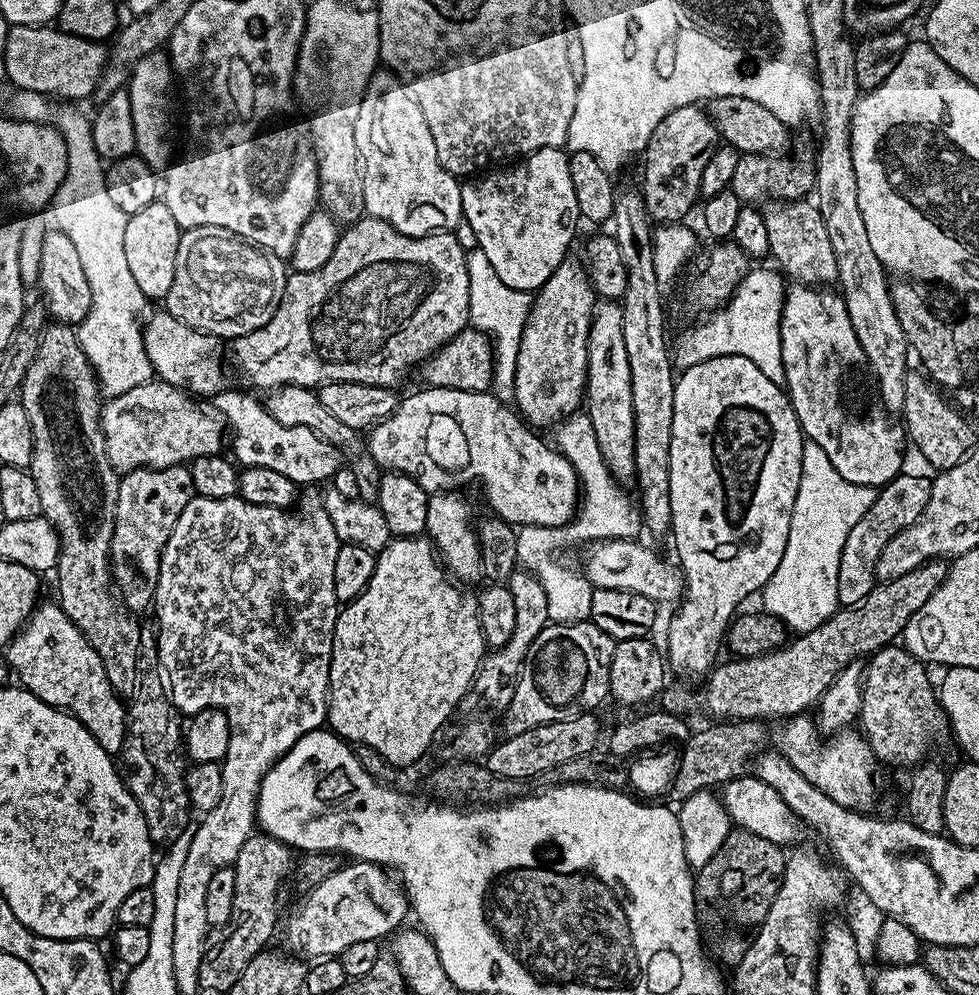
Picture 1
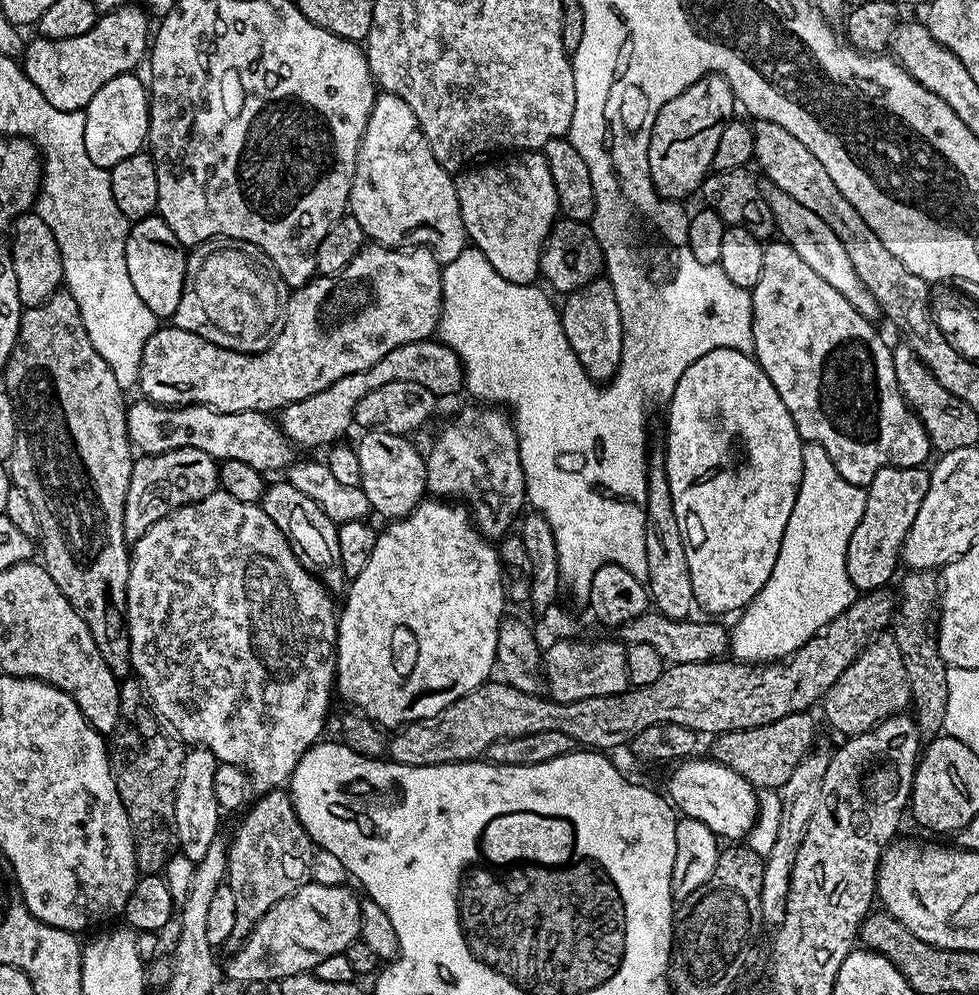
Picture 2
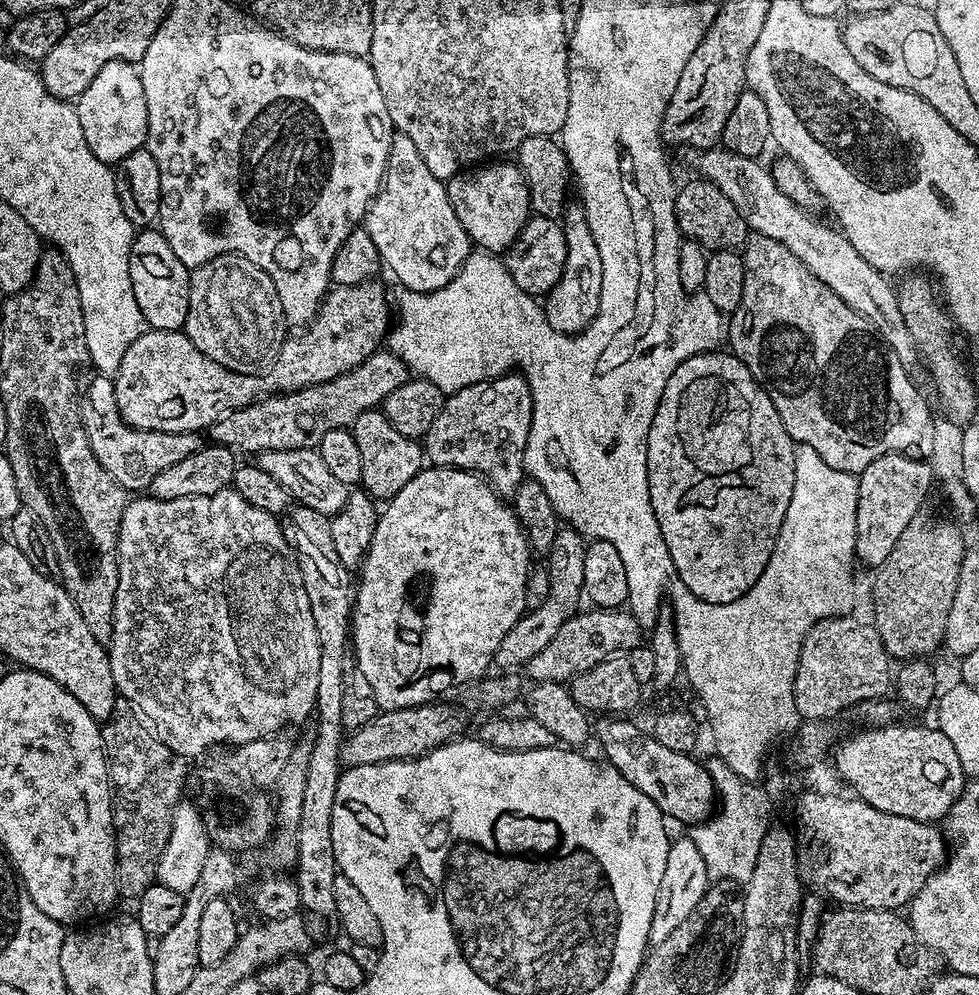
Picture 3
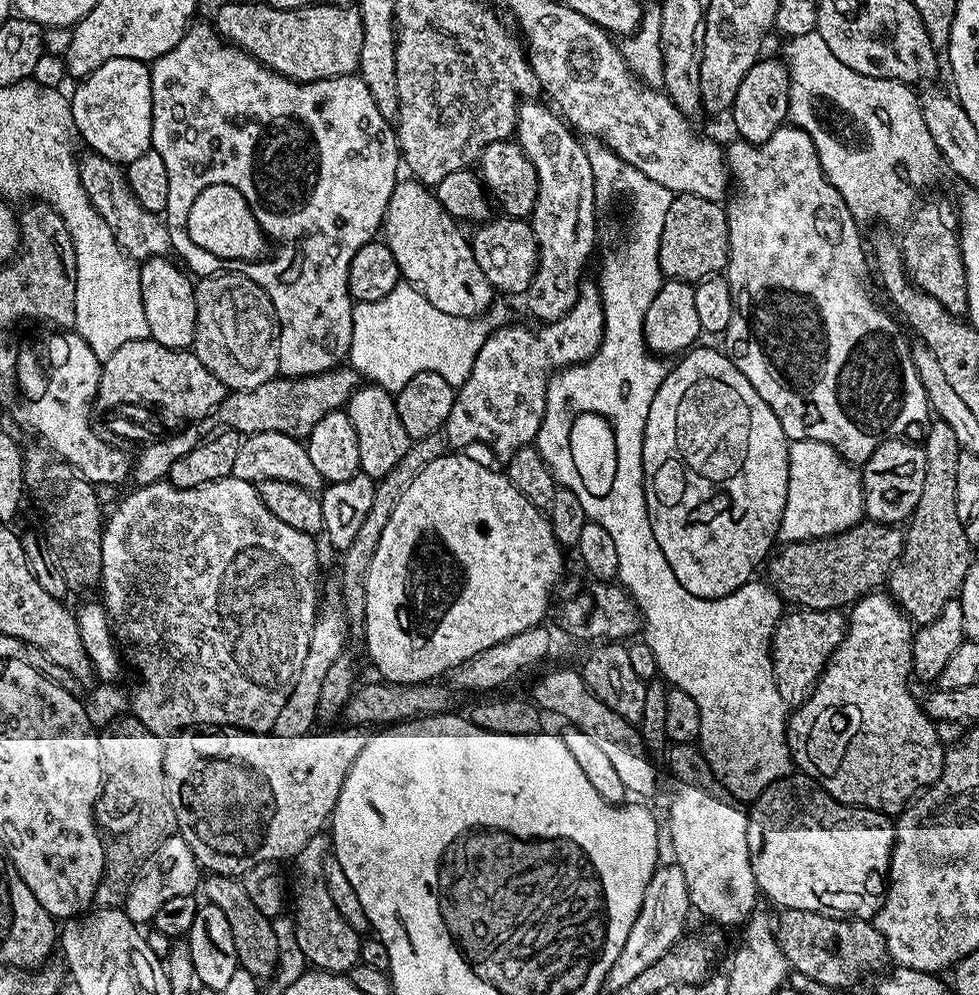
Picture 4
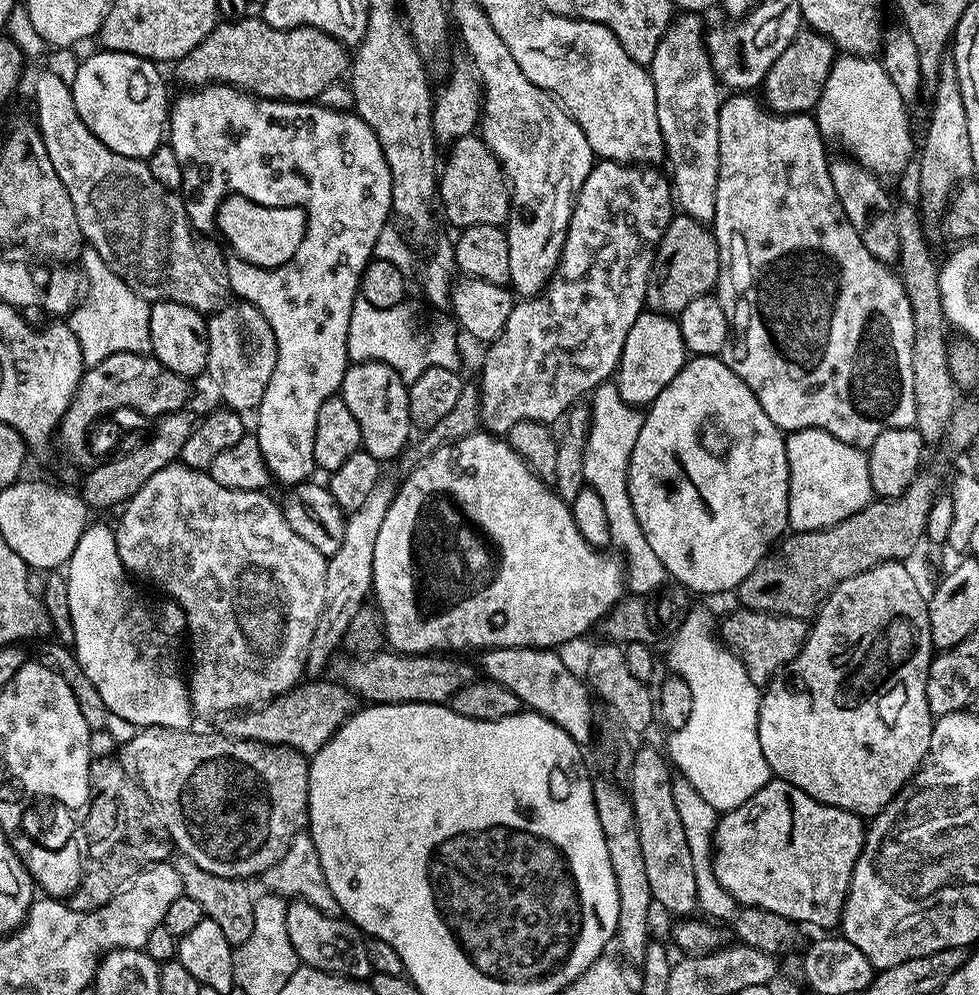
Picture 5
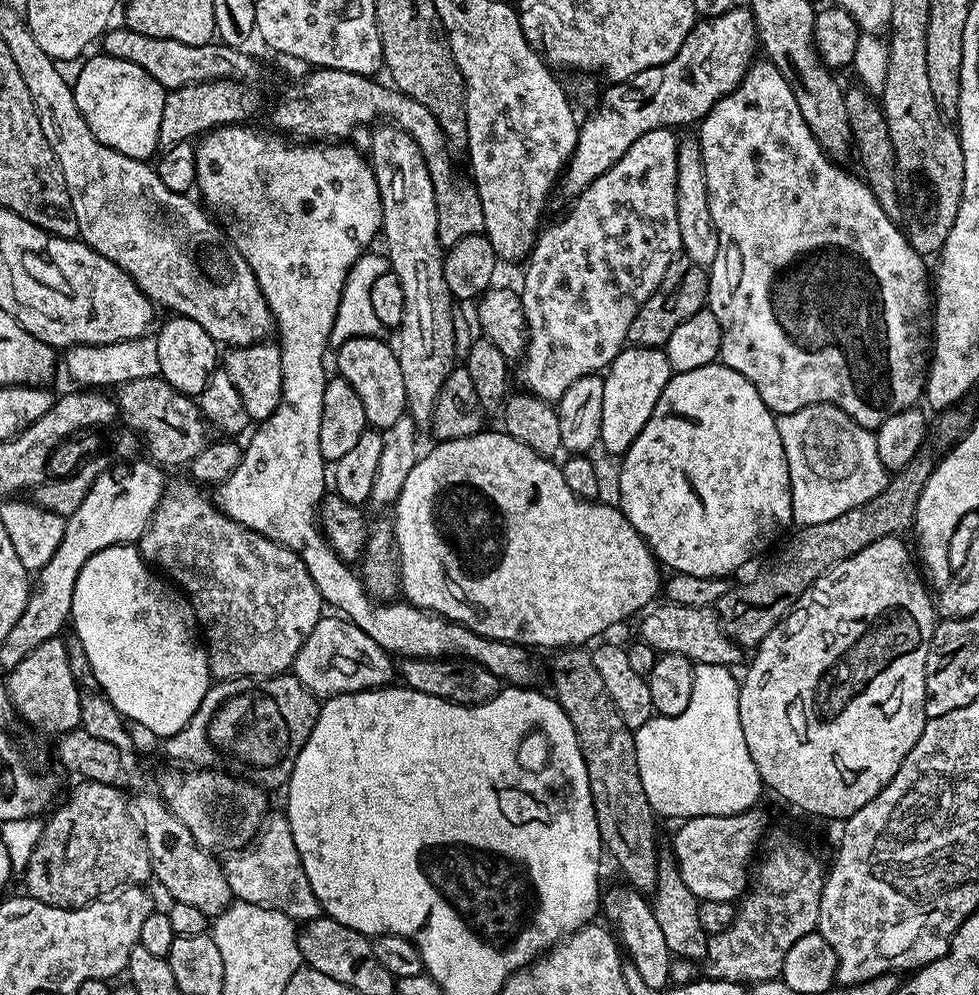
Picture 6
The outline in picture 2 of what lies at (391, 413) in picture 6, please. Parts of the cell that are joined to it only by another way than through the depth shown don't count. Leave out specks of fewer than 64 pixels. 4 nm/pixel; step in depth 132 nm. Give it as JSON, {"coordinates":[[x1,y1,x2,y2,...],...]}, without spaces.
{"coordinates":[[381,428,365,431,363,435,354,444,358,462,362,465,360,488,366,494,375,515,385,516,388,522,401,520,417,508,428,492,425,453,419,452,408,436,390,434]]}

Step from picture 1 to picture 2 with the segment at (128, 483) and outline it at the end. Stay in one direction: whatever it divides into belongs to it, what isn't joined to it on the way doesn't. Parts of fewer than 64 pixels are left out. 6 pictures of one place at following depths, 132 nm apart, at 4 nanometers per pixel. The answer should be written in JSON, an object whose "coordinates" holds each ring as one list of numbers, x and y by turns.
{"coordinates":[[179,448,157,456,141,455,132,461,130,490,126,490,124,507,124,536,134,542,146,534,154,522,166,518,184,504,193,504,217,491,220,464,206,450]]}

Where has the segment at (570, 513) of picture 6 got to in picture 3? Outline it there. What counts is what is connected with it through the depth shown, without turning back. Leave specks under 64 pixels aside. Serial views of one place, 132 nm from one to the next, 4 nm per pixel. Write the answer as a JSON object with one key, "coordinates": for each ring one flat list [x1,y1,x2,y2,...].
{"coordinates":[[425,466,420,469,419,474,410,478,410,482,406,482,406,486,402,486,402,490,398,490,398,494,394,494,392,499,383,505,376,522,374,538,370,542,370,550,364,557,362,571,359,573,361,574,360,588,358,584,354,592,354,611,350,631,355,667,360,668,370,682,370,687,374,690,374,698,379,702,381,709,409,708,427,704,443,697,440,695,447,688,448,691,454,690,459,684,468,684,471,680,481,679,493,667,498,642,506,638,510,626,514,626,514,622,518,622,527,609,526,586,530,569,528,556,530,557,528,539,515,512,496,495,496,491,488,485,488,481,483,476,477,476,474,472,464,472,461,468]]}

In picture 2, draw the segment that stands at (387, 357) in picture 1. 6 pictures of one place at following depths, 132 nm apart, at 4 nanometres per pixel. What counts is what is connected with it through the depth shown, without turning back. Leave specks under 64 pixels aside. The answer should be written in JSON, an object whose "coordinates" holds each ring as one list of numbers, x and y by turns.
{"coordinates":[[369,243,361,252,354,254,350,266,333,276,317,275,315,278,295,289,288,297,288,309,284,312,284,325,278,334,278,338,265,352,235,352,220,348,214,342,206,342,206,338,198,338,198,334,190,334,190,330,182,330,175,326,157,327,156,332,146,342,146,350,142,350,142,362,140,363,140,383,138,385,143,399,151,400,153,404,167,404,169,406,183,406,185,404,204,404,219,412,263,412,265,414,275,413,302,398,310,398,310,394,318,394,318,390,326,390,338,378,346,378,346,374,364,372,378,358,386,358,390,350,394,350,403,344,409,344,415,340,427,340,437,331,440,322,440,274,442,265,431,251,426,248,414,248,401,250,398,248,385,248,383,244]]}

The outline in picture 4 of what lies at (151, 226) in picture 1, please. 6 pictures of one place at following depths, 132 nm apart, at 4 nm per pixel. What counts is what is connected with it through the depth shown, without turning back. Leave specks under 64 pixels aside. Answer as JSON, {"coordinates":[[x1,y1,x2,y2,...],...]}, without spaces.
{"coordinates":[[149,256,139,265,142,310,146,310,151,340,167,348,188,350,196,333,196,290,193,281,188,281,189,273,179,263,170,261,168,256]]}

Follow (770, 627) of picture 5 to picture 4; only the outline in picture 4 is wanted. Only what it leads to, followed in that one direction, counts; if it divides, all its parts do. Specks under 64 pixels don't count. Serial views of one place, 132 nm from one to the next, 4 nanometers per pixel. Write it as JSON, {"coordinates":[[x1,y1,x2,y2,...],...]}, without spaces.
{"coordinates":[[827,608,826,610,792,610,792,613,781,615,779,624,772,631,772,642,770,651,772,653,772,673,774,682,778,686,778,694,782,694,782,702,789,709,797,708,808,693,816,686,816,679,819,678,824,666,832,656,834,650,842,642,846,627,846,616,843,611]]}

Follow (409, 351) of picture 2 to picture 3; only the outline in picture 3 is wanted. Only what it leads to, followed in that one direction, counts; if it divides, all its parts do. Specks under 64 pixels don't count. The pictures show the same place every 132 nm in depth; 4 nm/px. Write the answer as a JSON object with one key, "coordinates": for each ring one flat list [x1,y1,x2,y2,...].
{"coordinates":[[377,350,367,356,358,366,354,366,354,370,350,370,338,378,315,384,309,388,300,388,297,392,268,394,252,404,235,408,233,412,226,413,221,420,212,425,210,440,213,444,222,444,226,448,239,450,241,453,244,451,253,452,253,454,270,450,316,448,322,442,322,437,330,434,330,430,351,429,352,423,362,414,379,409,383,405,384,399,390,394,394,394,394,390,398,390,398,386,402,386,409,378,410,369,403,358,387,350]]}

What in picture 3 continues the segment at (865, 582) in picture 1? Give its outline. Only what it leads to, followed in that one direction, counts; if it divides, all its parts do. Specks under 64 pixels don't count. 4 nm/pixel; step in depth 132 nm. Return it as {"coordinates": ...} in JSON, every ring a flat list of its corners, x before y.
{"coordinates":[[891,452,882,458,874,458,866,470,858,476,858,514,856,515,856,560,869,564,872,570,880,567,886,558,890,558,890,550,898,546,898,538,902,538,902,530,910,526,910,522,925,507,924,499,932,488,932,468,929,461,911,454]]}

